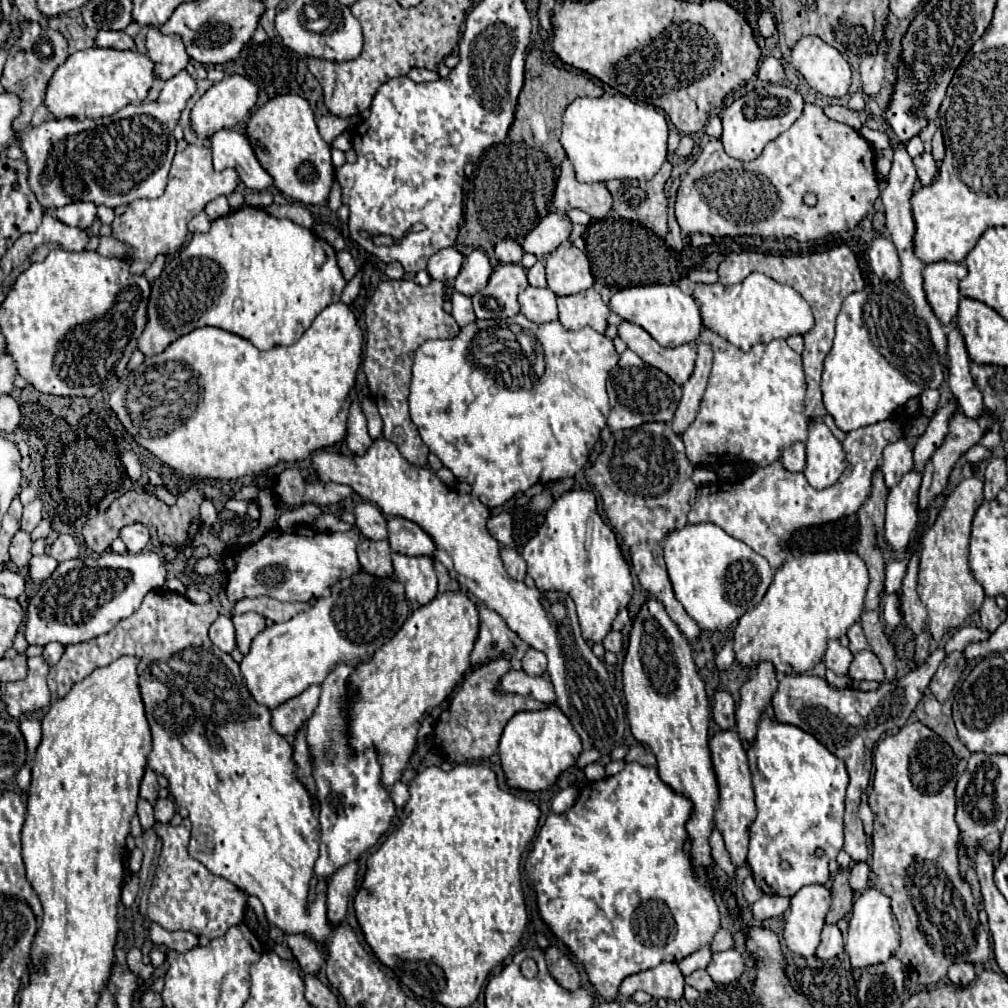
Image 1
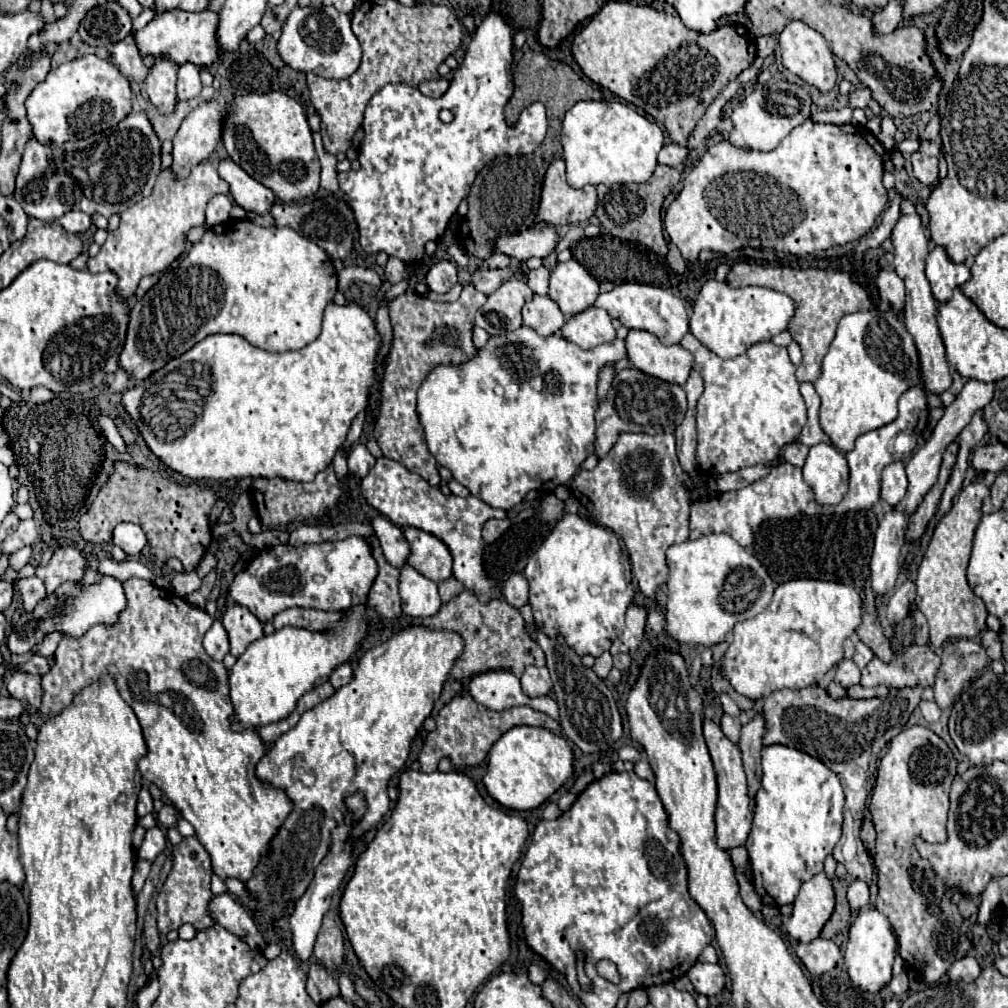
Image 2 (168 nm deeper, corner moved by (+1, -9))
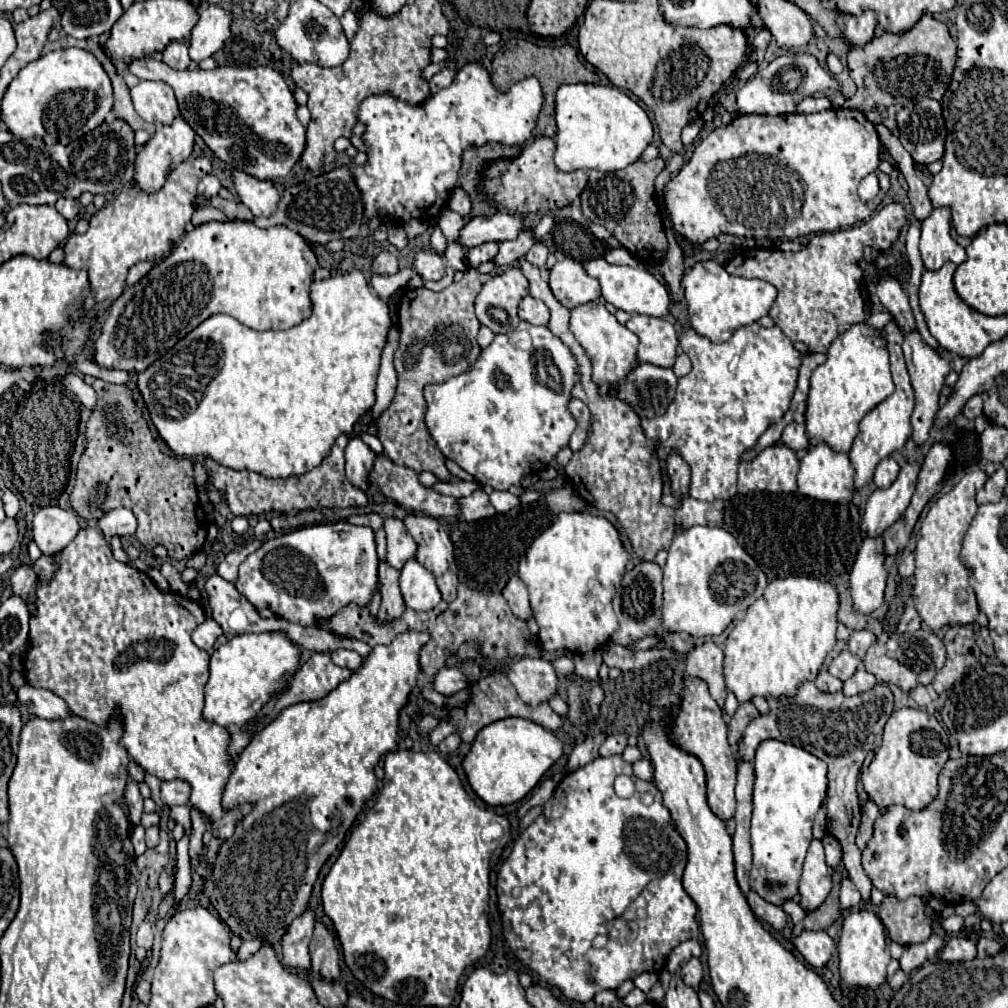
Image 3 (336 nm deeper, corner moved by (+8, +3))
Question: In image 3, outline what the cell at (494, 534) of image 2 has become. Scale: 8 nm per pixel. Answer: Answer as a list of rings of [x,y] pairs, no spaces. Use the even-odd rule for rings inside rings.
[[[476,489],[468,497],[460,497],[460,515],[466,521],[478,521],[484,517],[492,517],[496,509],[488,501],[488,493],[482,489]]]

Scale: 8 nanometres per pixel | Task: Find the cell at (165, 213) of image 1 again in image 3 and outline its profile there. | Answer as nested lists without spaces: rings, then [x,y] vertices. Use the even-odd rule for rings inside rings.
[[[206,157],[186,159],[168,175],[164,187],[154,195],[128,187],[112,203],[92,215],[90,227],[84,235],[72,233],[68,237],[64,245],[64,265],[86,269],[90,279],[90,295],[82,305],[84,315],[90,313],[90,317],[98,317],[98,313],[108,309],[110,303],[122,295],[126,273],[132,265],[138,261],[158,263],[172,251],[194,213],[192,199],[196,197],[196,185],[206,173],[210,173],[210,167],[212,165]]]

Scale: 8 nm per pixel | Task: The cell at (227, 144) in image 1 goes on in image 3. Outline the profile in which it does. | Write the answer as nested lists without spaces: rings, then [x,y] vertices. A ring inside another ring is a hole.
[[[232,171],[232,179],[238,197],[254,213],[254,217],[268,217],[274,213],[280,201],[280,193],[272,185],[272,181],[260,181],[242,171]]]

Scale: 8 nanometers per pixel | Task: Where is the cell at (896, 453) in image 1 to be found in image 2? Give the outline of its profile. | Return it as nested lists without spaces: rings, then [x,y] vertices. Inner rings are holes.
[[[893,461],[883,469],[883,481],[881,481],[881,499],[885,499],[889,505],[899,505],[907,491],[907,475],[903,461]]]

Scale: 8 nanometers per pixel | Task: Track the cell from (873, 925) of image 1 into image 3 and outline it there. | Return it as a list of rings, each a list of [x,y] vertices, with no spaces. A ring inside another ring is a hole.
[[[860,909],[846,915],[842,925],[842,935],[838,941],[838,955],[840,955],[840,975],[848,985],[878,989],[886,981],[890,951],[886,947],[886,929],[876,913]]]

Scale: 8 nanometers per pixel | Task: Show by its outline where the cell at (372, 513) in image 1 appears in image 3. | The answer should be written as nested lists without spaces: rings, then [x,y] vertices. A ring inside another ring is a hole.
[[[394,517],[386,519],[384,529],[388,537],[388,563],[400,569],[408,559],[416,557],[416,541],[412,539],[412,535],[408,535],[400,519],[394,519]]]

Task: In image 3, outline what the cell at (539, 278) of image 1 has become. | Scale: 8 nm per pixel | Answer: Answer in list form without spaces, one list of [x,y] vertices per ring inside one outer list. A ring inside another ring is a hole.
[[[536,241],[532,245],[532,249],[526,253],[526,259],[534,265],[538,265],[540,269],[544,269],[544,263],[546,263],[548,258],[548,247],[542,243],[542,241]]]

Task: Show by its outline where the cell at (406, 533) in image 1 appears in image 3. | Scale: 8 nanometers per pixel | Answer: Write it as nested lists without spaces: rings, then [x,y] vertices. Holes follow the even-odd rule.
[[[408,515],[404,519],[404,525],[418,543],[416,561],[434,577],[440,577],[444,571],[448,571],[454,559],[454,551],[444,527],[428,515]]]

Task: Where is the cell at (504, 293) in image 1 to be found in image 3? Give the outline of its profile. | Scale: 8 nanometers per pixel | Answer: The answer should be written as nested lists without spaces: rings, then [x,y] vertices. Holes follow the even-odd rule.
[[[508,267],[504,273],[484,283],[476,297],[478,321],[494,333],[514,331],[520,323],[518,303],[528,295],[528,279],[518,267]]]

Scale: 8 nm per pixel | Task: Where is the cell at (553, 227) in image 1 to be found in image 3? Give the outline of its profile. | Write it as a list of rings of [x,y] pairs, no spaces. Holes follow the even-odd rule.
[[[496,213],[490,217],[476,217],[470,219],[458,235],[458,243],[462,247],[476,247],[488,241],[506,241],[506,239],[516,239],[516,235],[524,229],[522,221],[514,215],[508,213]]]

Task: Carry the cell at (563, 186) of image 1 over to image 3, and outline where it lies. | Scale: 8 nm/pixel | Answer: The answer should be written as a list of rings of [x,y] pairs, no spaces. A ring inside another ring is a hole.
[[[538,137],[526,145],[516,159],[500,159],[500,163],[488,163],[488,179],[484,179],[484,191],[488,191],[488,199],[492,199],[498,211],[508,209],[514,215],[546,213],[546,209],[558,211],[580,197],[588,181],[588,173],[582,169],[568,173],[560,171],[552,159],[554,149],[554,139]]]

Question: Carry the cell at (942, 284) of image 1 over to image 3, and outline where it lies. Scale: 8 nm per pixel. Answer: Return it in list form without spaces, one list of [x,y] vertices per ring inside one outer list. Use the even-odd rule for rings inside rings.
[[[936,207],[922,221],[920,253],[926,269],[940,269],[946,261],[964,263],[966,249],[950,235],[950,207]]]

